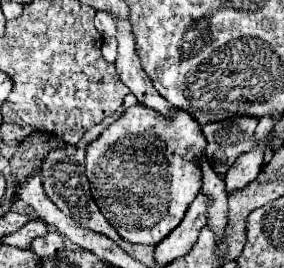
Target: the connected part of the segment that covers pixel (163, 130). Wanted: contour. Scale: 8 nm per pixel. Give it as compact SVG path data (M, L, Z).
M140 104L126 110L118 122L114 122L86 148L86 176L92 184L92 198L122 240L130 244L156 246L182 222L188 206L194 202L202 186L200 166L196 166L194 158L204 148L206 138L200 124L194 122L188 112L176 110L172 118L162 118L162 114L156 114L156 110Z

